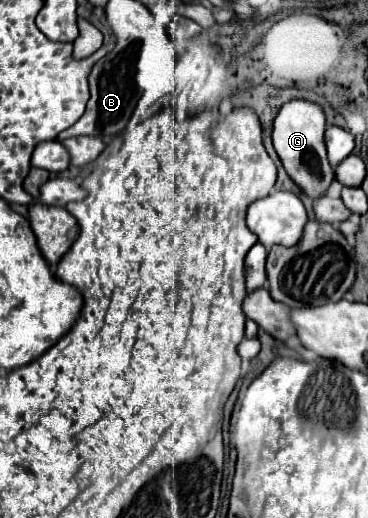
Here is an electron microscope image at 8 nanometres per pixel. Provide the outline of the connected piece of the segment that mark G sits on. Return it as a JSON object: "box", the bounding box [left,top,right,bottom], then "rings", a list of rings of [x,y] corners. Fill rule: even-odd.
{"box":[273,99,335,199],"rings":[[[307,99],[287,101],[279,109],[279,113],[273,121],[273,147],[275,147],[277,155],[281,157],[285,171],[313,199],[325,195],[335,177],[333,169],[327,161],[327,151],[325,151],[325,143],[323,143],[325,125],[327,125],[327,119],[325,119],[325,111],[321,109],[321,105],[307,101]]]}

